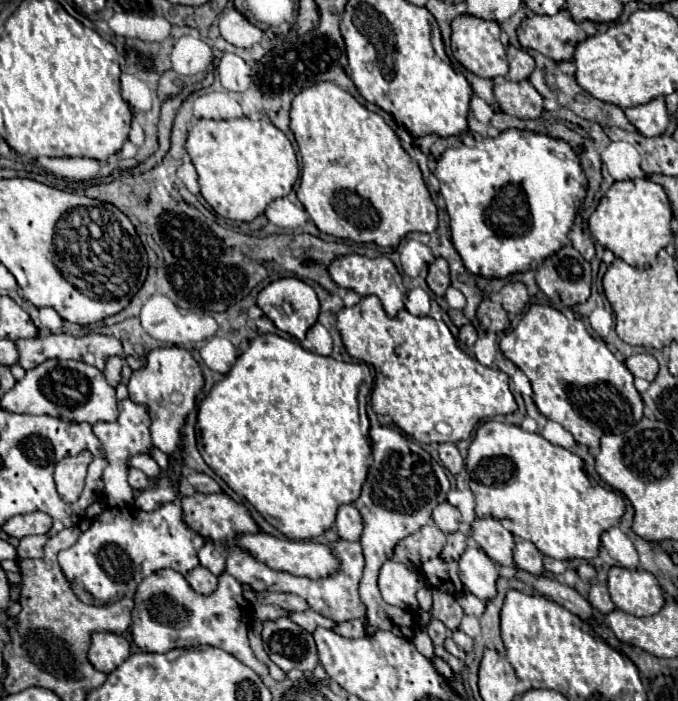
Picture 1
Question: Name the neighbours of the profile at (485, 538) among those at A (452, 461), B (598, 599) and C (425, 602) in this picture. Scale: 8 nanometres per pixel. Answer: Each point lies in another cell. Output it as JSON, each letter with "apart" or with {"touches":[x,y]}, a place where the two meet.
{"A":"apart","B":"apart","C":"apart"}

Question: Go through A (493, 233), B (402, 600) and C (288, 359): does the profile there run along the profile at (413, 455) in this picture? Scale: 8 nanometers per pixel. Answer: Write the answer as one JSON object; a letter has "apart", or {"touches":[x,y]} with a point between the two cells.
{"A":"apart","B":{"touches":[381,594]},"C":{"touches":[369,466]}}

